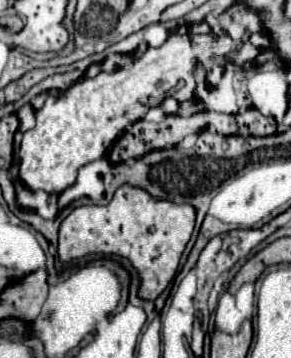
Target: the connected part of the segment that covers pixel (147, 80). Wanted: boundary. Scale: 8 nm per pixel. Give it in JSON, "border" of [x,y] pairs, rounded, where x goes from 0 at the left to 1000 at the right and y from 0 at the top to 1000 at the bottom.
{"border":[[[735,87],[708,98],[591,92],[557,131],[502,137],[440,193],[405,187],[385,204],[289,215],[227,254],[172,260],[151,299],[124,310],[124,355],[76,383],[69,494],[110,534],[213,539],[254,517],[268,472],[344,444],[433,349],[495,332],[509,293],[550,293],[577,271],[598,271],[612,288],[660,282],[680,182],[694,182],[701,198],[722,198],[729,182],[866,182],[893,131],[859,115],[859,98],[859,87],[838,87],[832,109],[804,115],[784,92],[742,98]]]}

